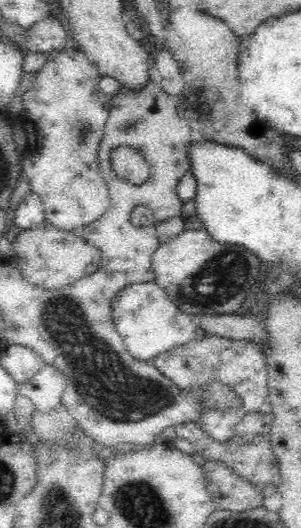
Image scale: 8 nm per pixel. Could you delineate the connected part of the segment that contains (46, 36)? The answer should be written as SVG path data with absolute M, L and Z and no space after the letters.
M53 16L45 18L43 22L35 24L35 28L26 31L23 49L29 54L58 53L72 45L69 31L65 30Z

